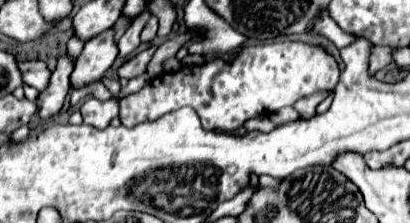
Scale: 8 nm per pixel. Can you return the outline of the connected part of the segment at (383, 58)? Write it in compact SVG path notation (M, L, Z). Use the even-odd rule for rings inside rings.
M374 46L372 48L372 56L370 56L370 74L374 74L378 68L386 66L392 58L390 58L390 52L392 48L386 48L386 46Z

